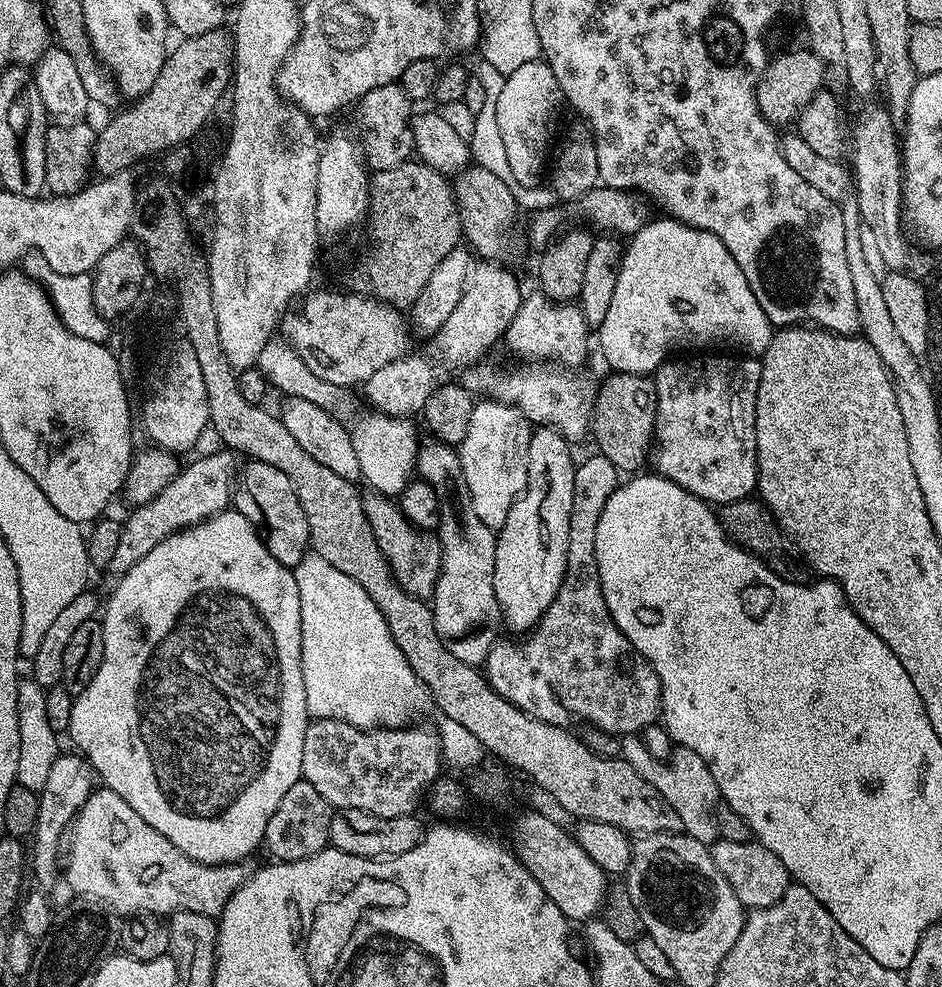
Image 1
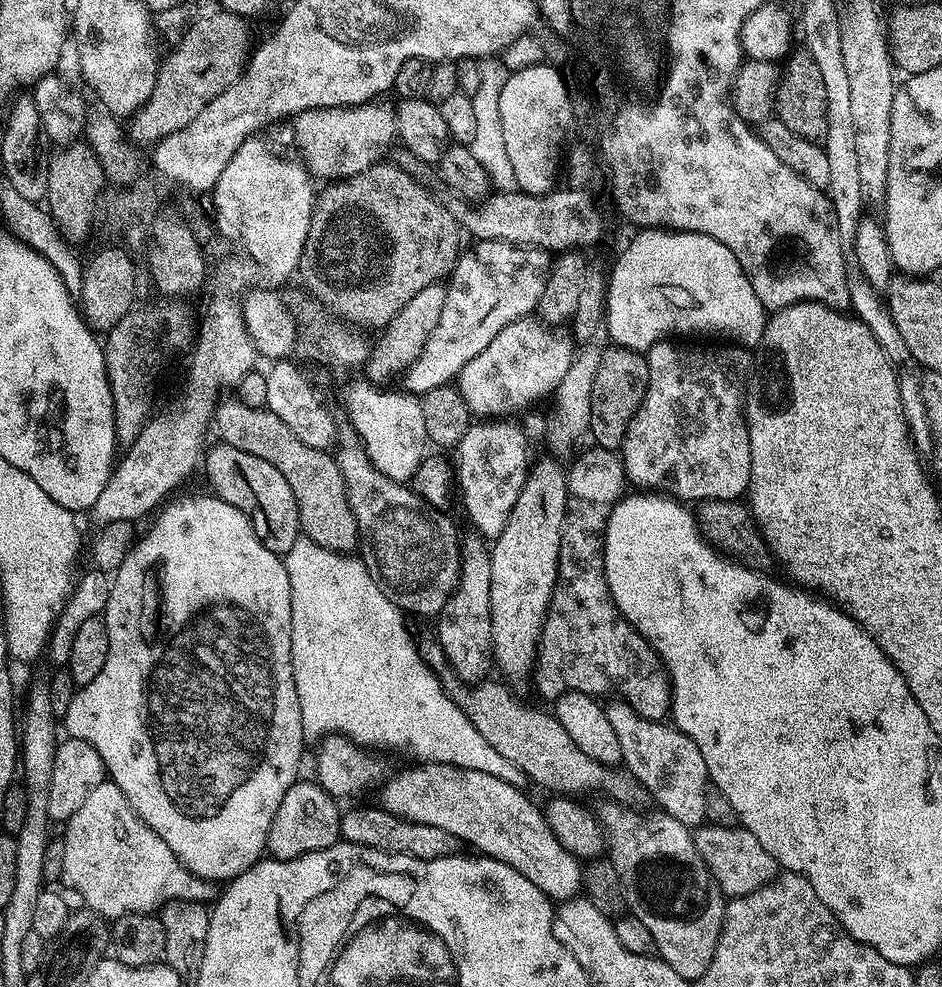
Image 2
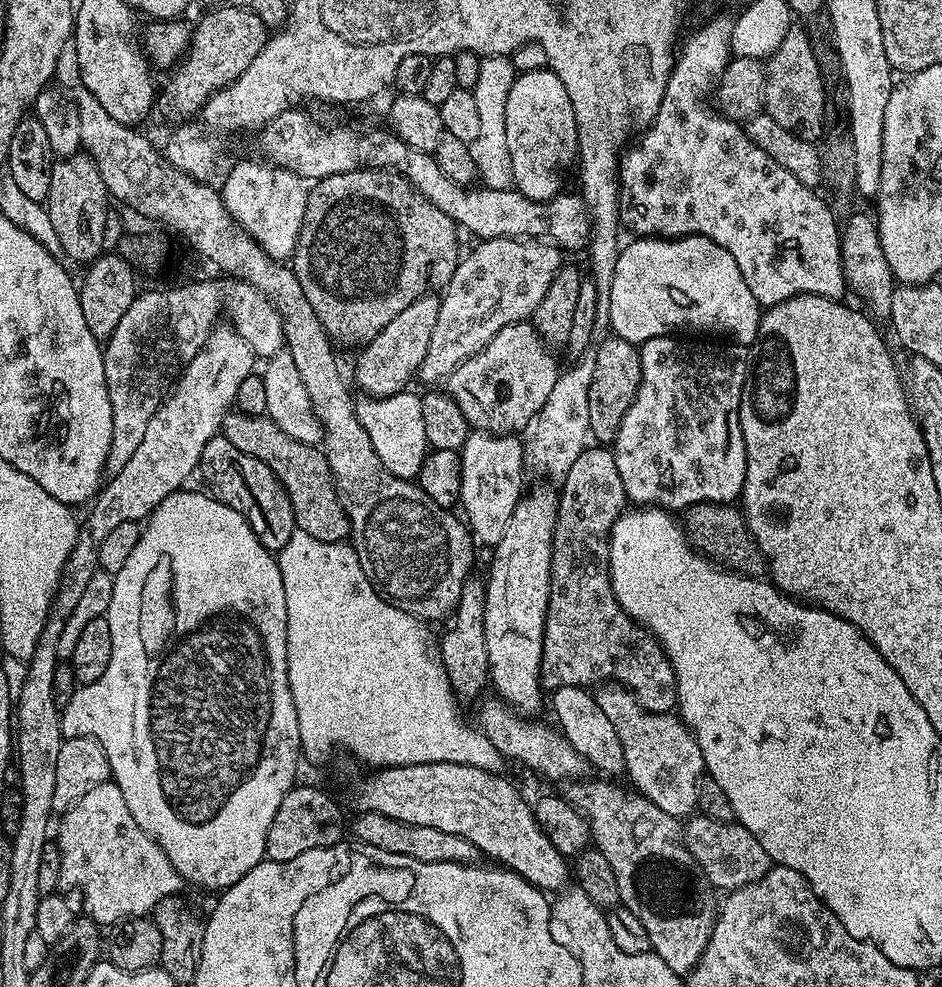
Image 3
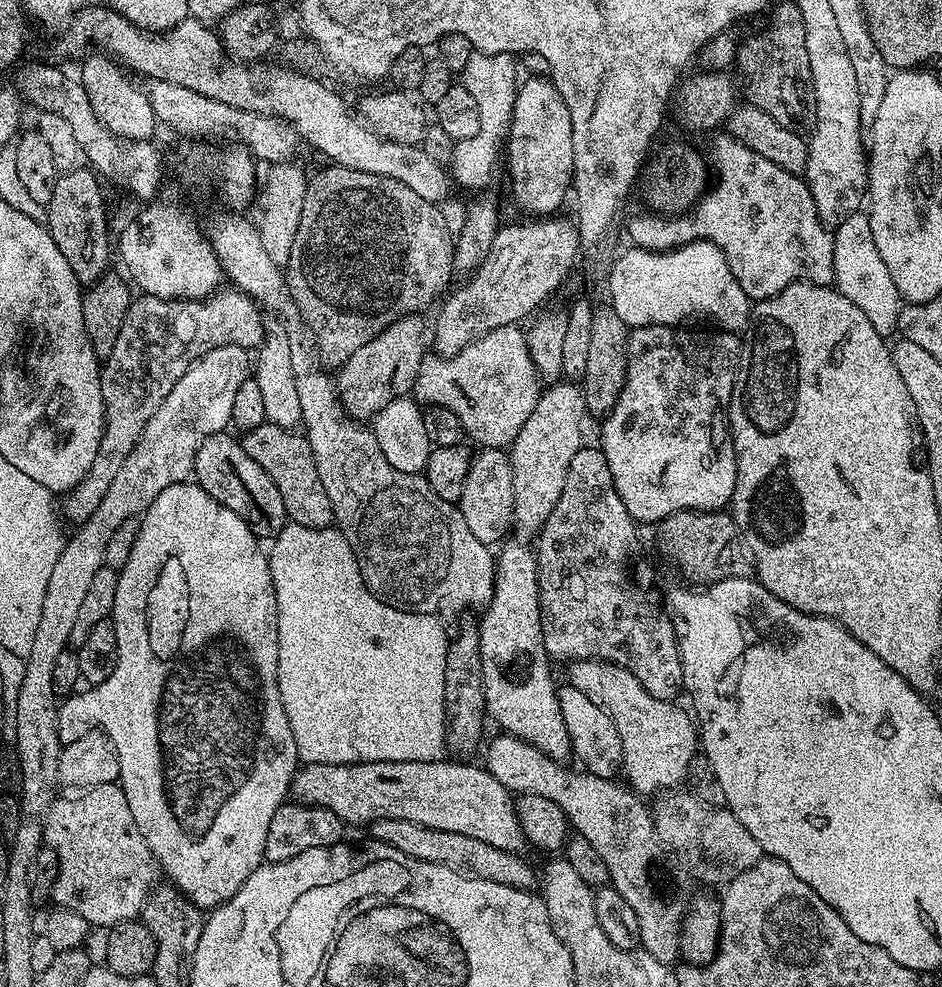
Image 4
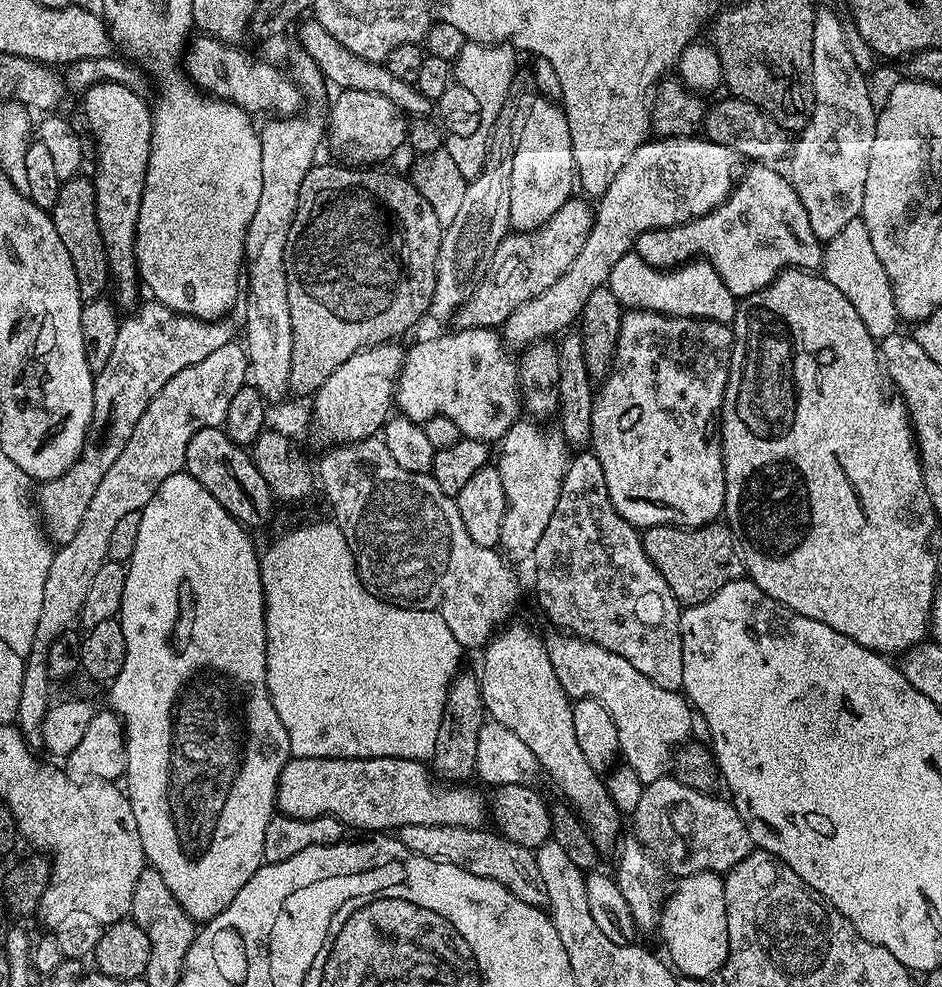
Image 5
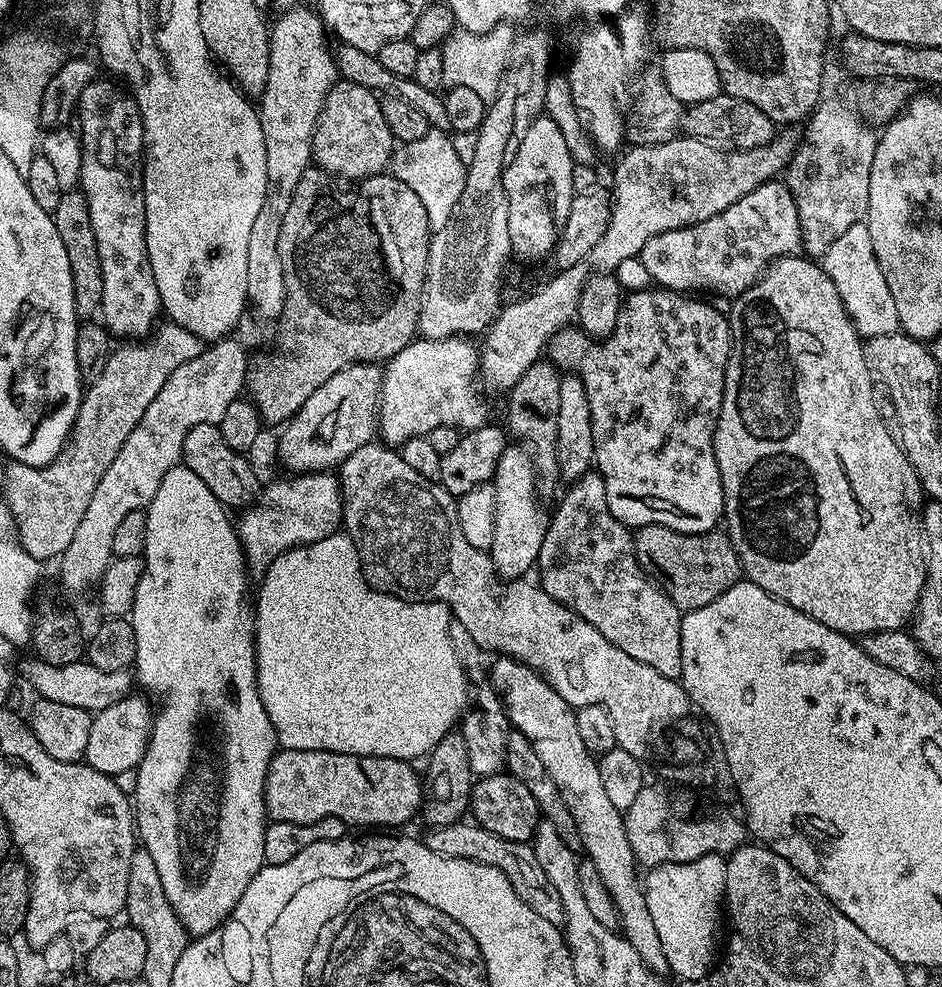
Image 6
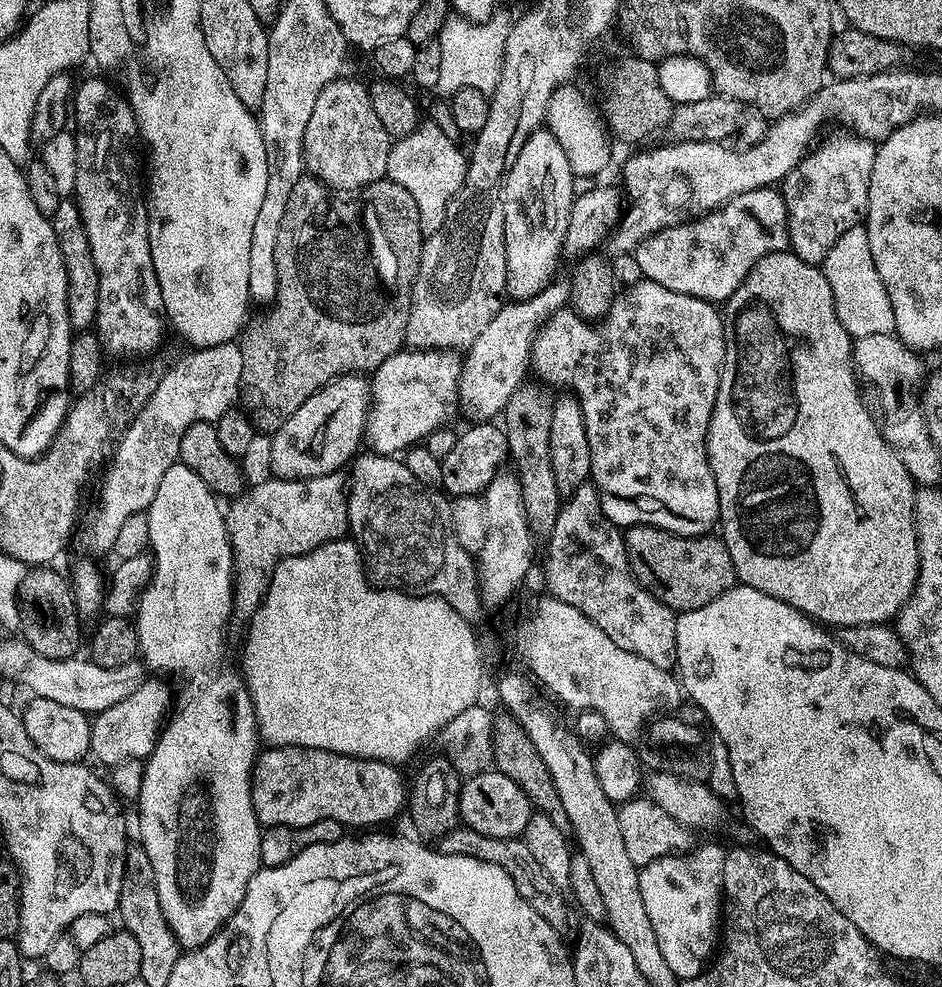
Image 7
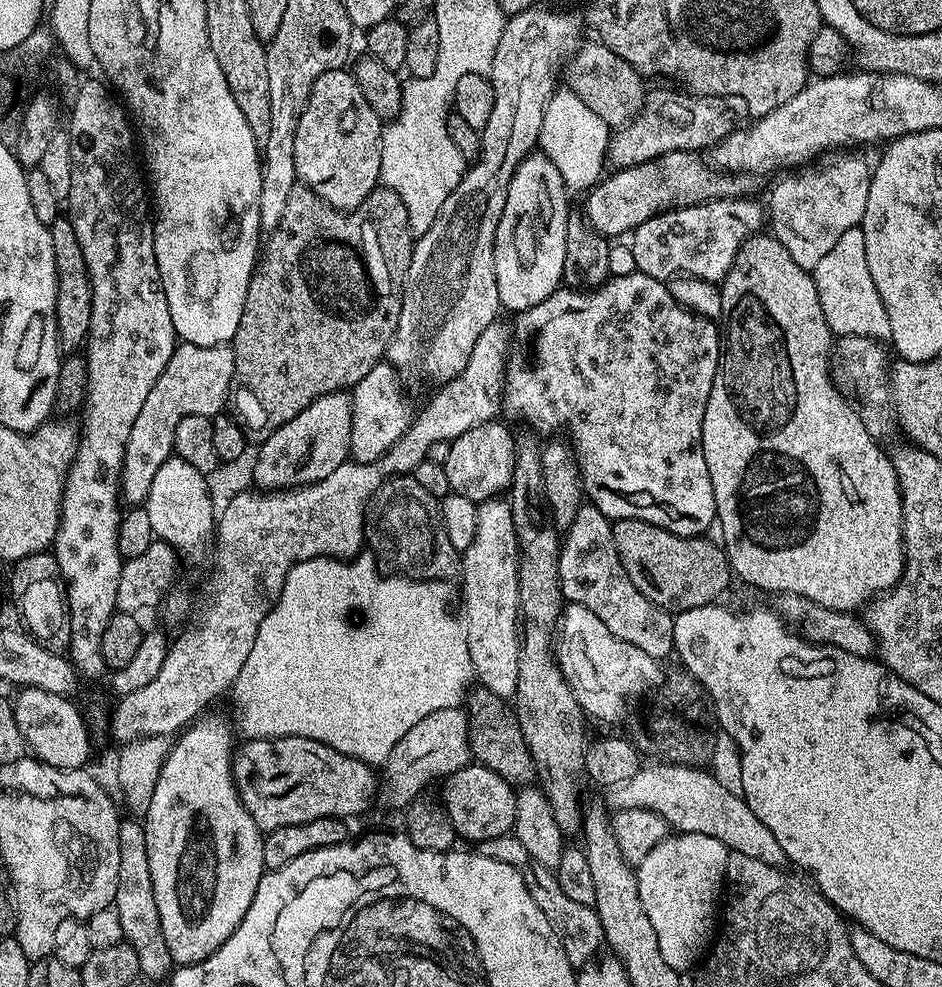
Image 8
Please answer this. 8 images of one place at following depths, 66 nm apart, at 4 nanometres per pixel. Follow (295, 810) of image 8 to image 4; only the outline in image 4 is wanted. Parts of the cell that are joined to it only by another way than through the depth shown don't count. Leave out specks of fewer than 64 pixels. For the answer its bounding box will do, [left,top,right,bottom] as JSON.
[290,758,526,853]

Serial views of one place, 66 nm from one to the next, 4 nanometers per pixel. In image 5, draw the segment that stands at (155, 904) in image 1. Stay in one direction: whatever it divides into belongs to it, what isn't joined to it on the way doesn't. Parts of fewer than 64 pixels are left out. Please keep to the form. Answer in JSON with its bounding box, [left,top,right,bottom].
[12,766,146,930]

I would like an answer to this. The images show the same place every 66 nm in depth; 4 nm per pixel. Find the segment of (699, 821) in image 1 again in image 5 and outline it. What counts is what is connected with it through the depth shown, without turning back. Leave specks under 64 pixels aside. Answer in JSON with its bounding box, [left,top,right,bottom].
[547,634,694,785]

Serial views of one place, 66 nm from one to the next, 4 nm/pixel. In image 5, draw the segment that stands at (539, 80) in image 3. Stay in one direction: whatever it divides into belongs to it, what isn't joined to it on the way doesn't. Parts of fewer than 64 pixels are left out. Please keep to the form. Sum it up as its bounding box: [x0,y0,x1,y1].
[510,98,574,232]

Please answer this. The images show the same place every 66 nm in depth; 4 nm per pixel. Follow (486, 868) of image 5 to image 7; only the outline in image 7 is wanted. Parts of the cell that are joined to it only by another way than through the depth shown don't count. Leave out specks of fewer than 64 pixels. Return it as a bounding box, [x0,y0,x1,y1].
[438,826,574,934]

